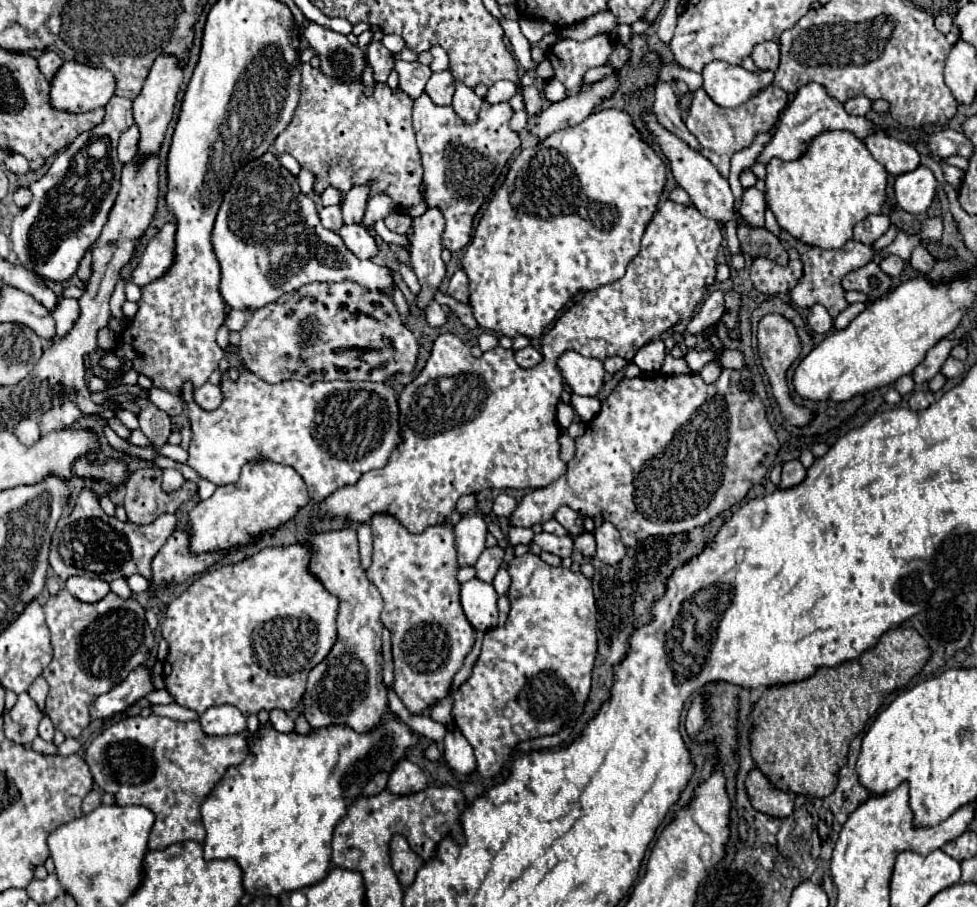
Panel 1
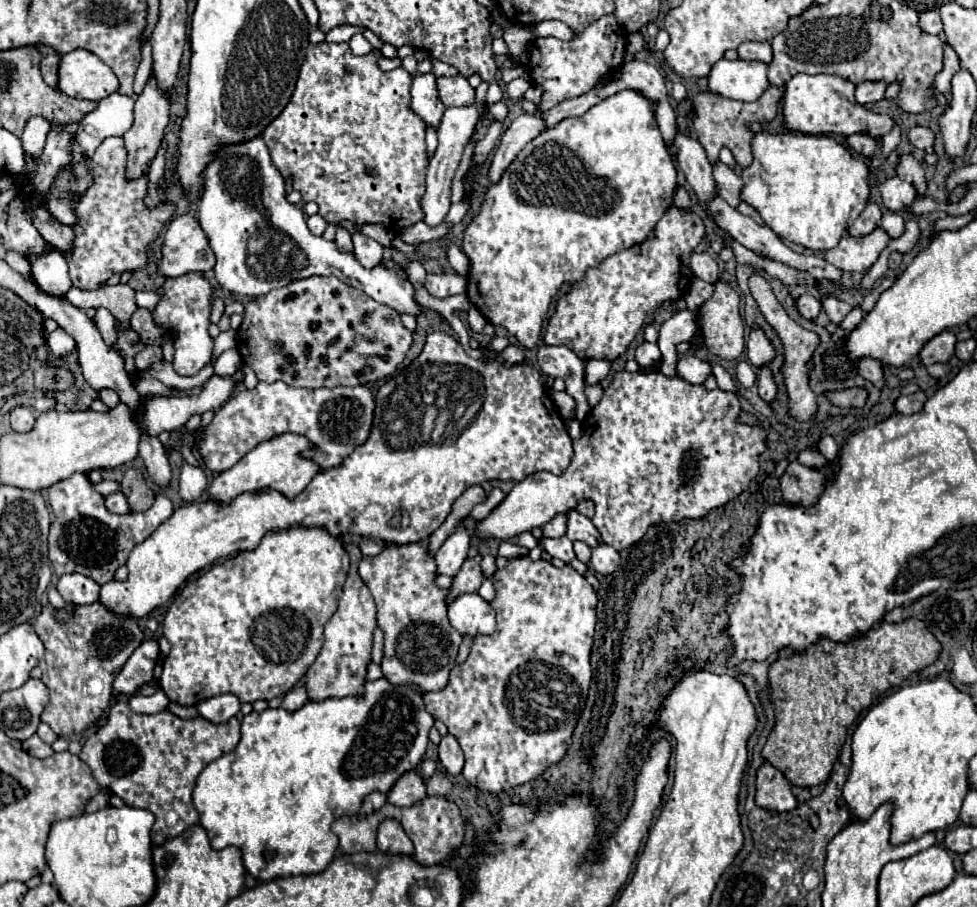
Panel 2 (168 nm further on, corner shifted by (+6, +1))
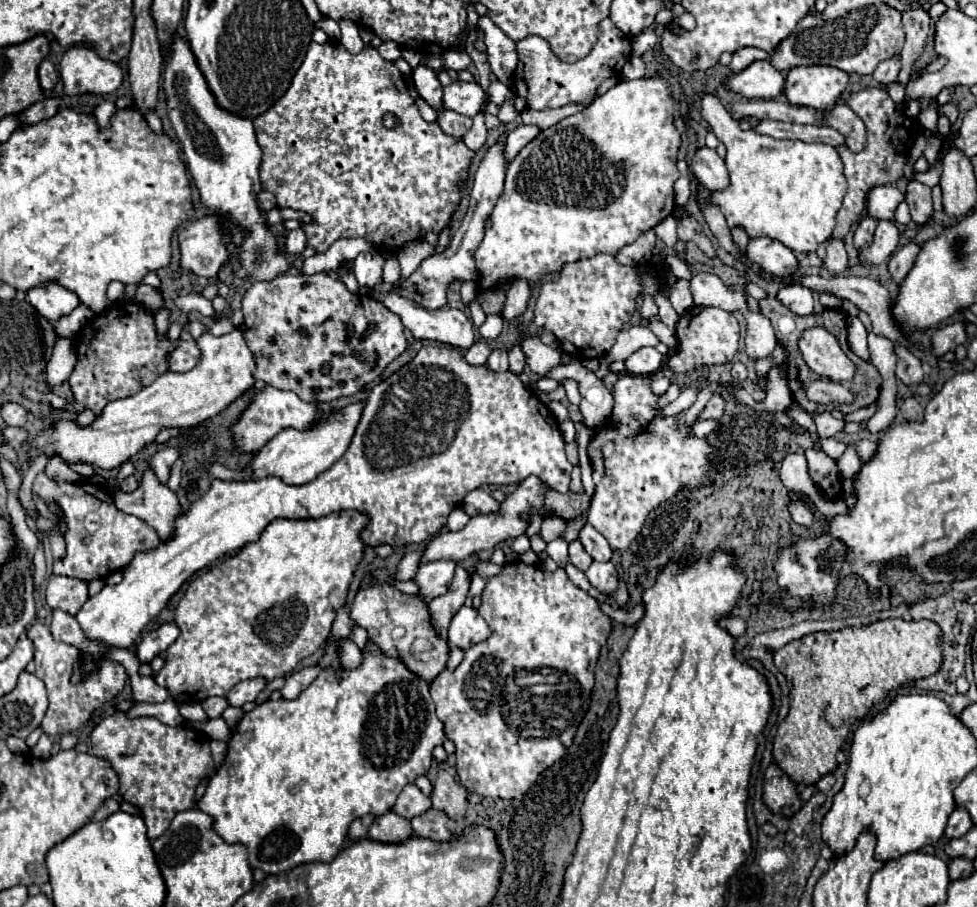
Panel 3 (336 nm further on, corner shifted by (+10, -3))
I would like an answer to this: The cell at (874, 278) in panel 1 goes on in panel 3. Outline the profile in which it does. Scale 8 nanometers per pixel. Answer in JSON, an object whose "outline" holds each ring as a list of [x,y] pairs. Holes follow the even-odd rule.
{"outline":[[[767,236],[751,238],[747,244],[747,256],[753,262],[759,262],[759,266],[763,266],[765,270],[771,270],[771,274],[775,276],[789,276],[795,274],[799,268],[793,252],[781,242]]]}

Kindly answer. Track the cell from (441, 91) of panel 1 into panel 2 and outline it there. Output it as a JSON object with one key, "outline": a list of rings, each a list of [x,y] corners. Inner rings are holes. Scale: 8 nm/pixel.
{"outline":[[[463,76],[437,78],[437,90],[445,106],[469,106],[475,102],[475,88]]]}

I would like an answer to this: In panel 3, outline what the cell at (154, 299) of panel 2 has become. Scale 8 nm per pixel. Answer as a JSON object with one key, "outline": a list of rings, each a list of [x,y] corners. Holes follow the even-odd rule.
{"outline":[[[189,294],[189,296],[177,296],[173,300],[175,308],[181,310],[181,312],[191,312],[191,310],[197,310],[201,312],[203,316],[215,316],[213,314],[213,306],[209,300],[205,300],[201,294]]]}

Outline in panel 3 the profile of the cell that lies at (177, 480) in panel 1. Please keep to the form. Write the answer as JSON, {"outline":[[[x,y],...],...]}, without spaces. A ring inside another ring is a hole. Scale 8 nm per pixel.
{"outline":[[[41,472],[33,482],[33,492],[41,496],[47,504],[57,504],[63,510],[63,518],[67,524],[65,532],[67,552],[63,558],[53,562],[53,574],[73,576],[85,582],[91,582],[95,578],[105,580],[109,574],[123,570],[131,562],[135,552],[153,550],[159,544],[157,532],[145,520],[117,510],[113,504],[113,496],[103,486],[91,484],[87,480],[77,484],[55,482],[47,478],[45,472]],[[89,514],[95,514],[99,518],[97,528],[87,528],[85,520]]]}

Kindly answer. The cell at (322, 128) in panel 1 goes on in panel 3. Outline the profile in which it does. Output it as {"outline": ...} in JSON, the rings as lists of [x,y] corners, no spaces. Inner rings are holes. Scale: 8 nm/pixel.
{"outline":[[[329,40],[325,44],[311,44],[307,50],[307,56],[301,64],[301,68],[297,70],[287,94],[271,108],[267,110],[267,114],[263,114],[263,118],[255,118],[253,122],[255,132],[257,132],[257,142],[263,150],[263,162],[261,162],[261,178],[263,178],[263,188],[271,190],[277,196],[277,206],[281,208],[293,208],[293,210],[303,210],[307,214],[311,214],[315,218],[315,224],[301,224],[303,230],[307,230],[309,236],[309,246],[313,246],[317,252],[325,252],[335,240],[339,238],[365,238],[371,244],[375,244],[377,248],[381,248],[383,252],[397,252],[403,244],[413,242],[413,240],[421,240],[425,236],[425,232],[435,232],[439,234],[451,220],[451,214],[455,212],[461,196],[465,194],[465,190],[457,188],[457,180],[459,178],[467,178],[467,168],[471,158],[475,156],[475,152],[471,152],[461,138],[451,138],[447,134],[443,134],[439,130],[439,124],[427,124],[421,118],[421,112],[415,104],[415,100],[411,98],[409,90],[407,90],[407,80],[405,76],[395,68],[393,62],[387,62],[381,58],[381,54],[377,52],[377,48],[373,46],[365,46],[359,54],[349,54],[341,42],[337,40]],[[385,114],[393,114],[399,124],[389,130],[383,124],[383,116]]]}

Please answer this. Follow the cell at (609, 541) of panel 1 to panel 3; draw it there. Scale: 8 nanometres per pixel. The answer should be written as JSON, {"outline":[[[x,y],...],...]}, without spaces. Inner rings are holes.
{"outline":[[[593,562],[585,572],[585,576],[603,594],[613,594],[619,586],[619,578],[613,562]]]}

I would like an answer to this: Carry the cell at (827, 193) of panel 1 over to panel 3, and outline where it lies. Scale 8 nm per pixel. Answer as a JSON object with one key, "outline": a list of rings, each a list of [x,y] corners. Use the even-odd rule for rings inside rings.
{"outline":[[[711,94],[701,100],[701,114],[727,148],[725,164],[731,186],[723,192],[713,192],[711,200],[721,206],[731,228],[743,226],[749,236],[767,236],[779,240],[793,252],[805,254],[815,252],[821,242],[831,238],[835,214],[847,194],[843,162],[833,146],[777,140],[753,128],[741,130],[739,122]]]}

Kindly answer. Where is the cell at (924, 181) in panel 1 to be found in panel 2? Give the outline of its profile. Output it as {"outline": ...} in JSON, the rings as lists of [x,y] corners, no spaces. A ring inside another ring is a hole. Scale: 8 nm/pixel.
{"outline":[[[889,178],[883,186],[881,186],[881,198],[883,198],[883,206],[891,212],[901,212],[903,208],[907,208],[915,198],[917,192],[909,182],[903,182],[901,178]]]}

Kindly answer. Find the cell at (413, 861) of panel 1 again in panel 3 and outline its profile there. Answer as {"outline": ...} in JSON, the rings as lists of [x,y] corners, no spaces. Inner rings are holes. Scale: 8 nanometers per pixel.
{"outline":[[[385,812],[383,816],[377,816],[375,822],[369,828],[369,838],[383,844],[401,844],[411,838],[413,830],[409,820],[401,818],[395,812]]]}

